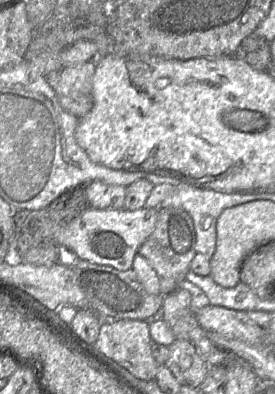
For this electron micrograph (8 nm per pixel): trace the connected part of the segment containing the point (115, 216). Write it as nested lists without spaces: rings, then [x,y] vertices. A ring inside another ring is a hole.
[[[88,206],[55,232],[55,242],[79,258],[120,270],[131,269],[138,248],[154,229],[157,208],[97,209]]]

